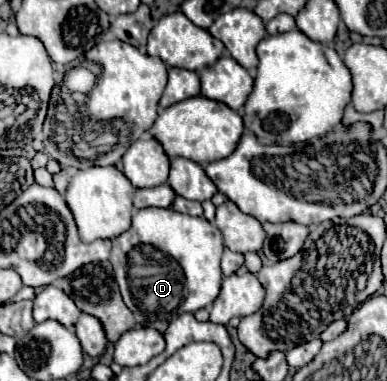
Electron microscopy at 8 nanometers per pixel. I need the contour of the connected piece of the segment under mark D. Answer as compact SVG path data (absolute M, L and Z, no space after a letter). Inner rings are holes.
M141 208L135 212L131 228L113 238L109 262L113 264L115 280L127 308L147 322L165 324L183 312L197 312L199 308L211 306L211 302L219 294L219 286L223 280L223 272L219 266L221 252L223 236L219 228L209 224L203 216L181 214L173 208Z

